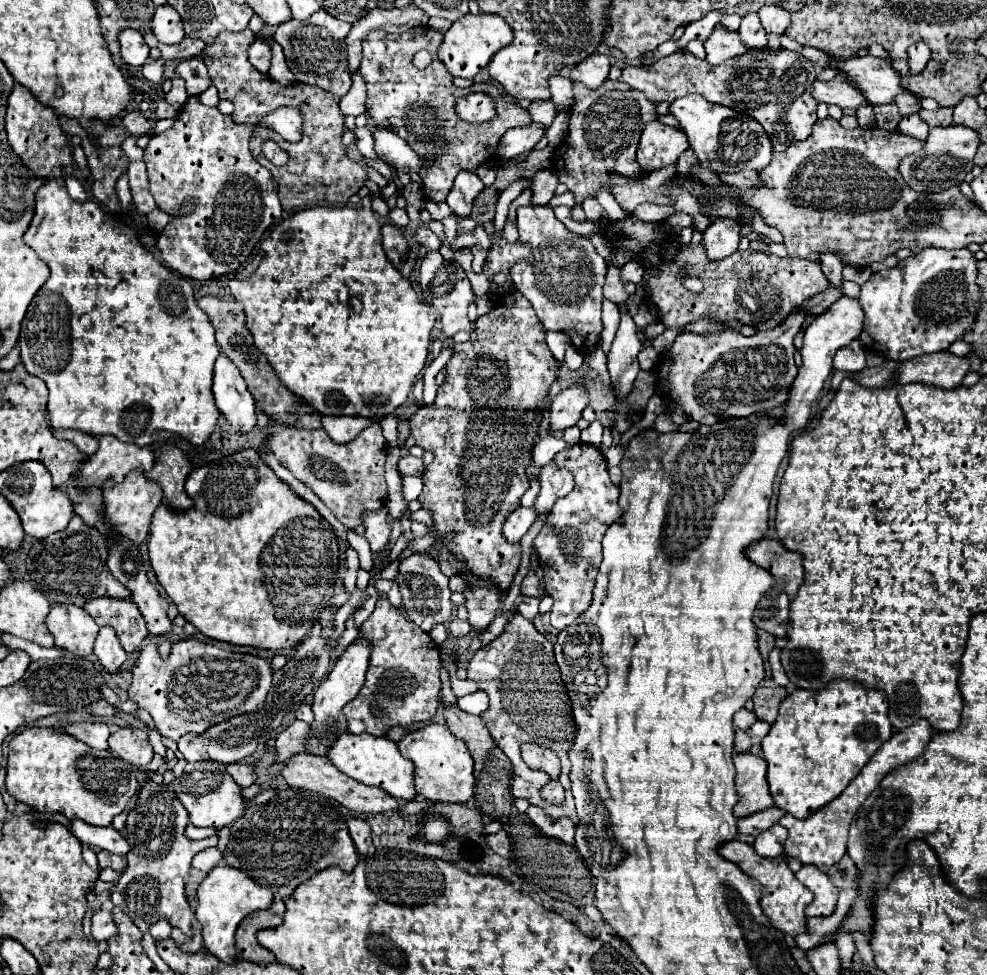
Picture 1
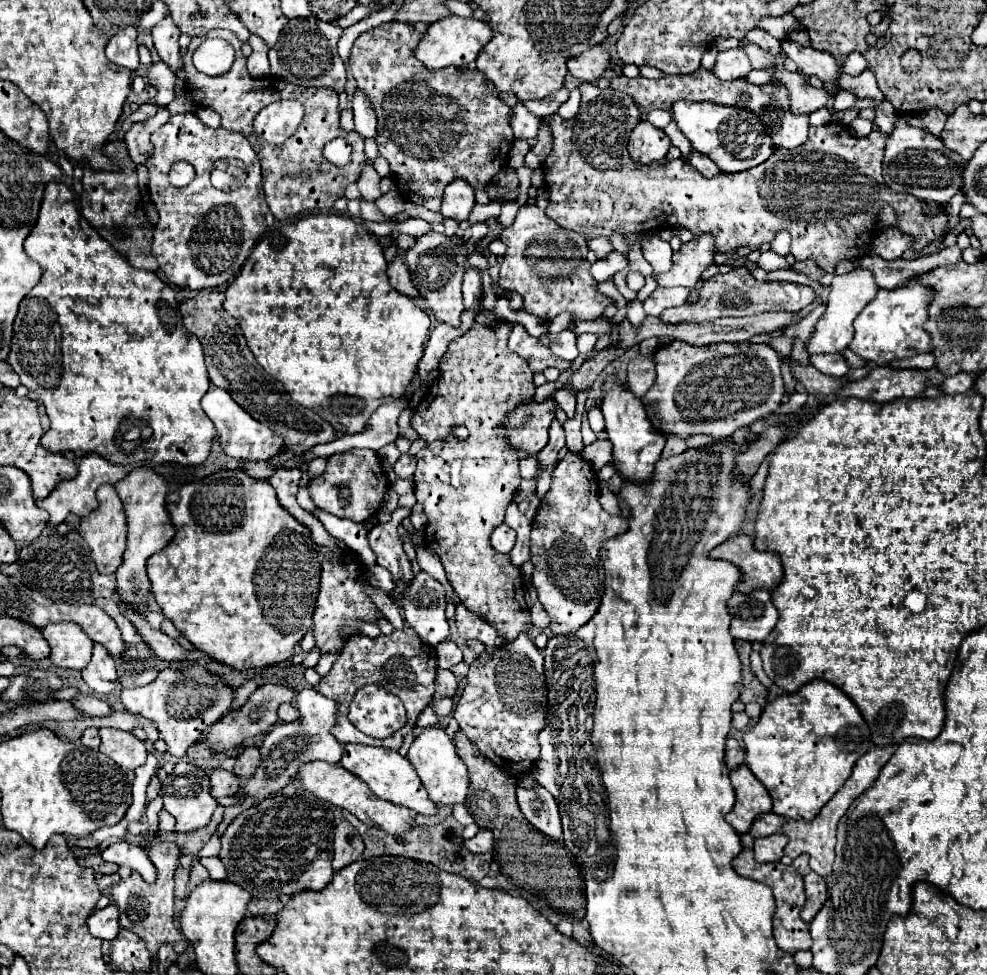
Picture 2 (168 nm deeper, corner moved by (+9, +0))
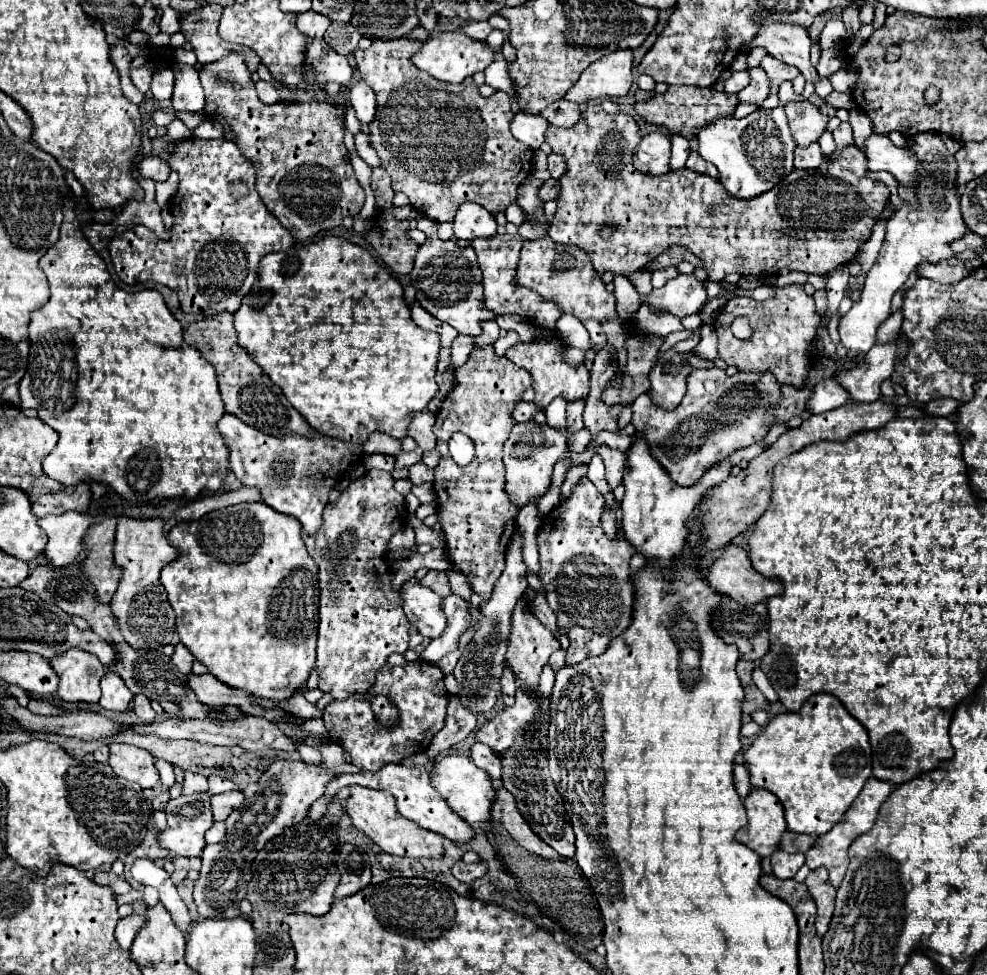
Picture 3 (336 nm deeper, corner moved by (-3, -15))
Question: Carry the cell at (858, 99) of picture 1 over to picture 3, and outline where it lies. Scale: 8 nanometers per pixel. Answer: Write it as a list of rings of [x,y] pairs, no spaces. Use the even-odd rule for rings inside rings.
[[[809,101],[787,103],[787,105],[785,105],[785,113],[787,113],[787,117],[789,117],[791,135],[793,135],[795,143],[801,145],[801,147],[817,141],[819,135],[827,129],[829,117],[823,115],[823,113],[819,111],[819,107],[815,107],[815,105],[809,103]]]

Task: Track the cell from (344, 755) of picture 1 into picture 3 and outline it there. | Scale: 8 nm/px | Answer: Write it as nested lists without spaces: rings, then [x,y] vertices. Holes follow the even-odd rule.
[[[385,765],[381,767],[381,771],[359,771],[359,773],[343,773],[337,779],[333,779],[333,783],[327,785],[325,793],[320,799],[315,801],[309,809],[309,817],[312,821],[320,819],[327,811],[327,806],[337,791],[347,787],[347,785],[361,785],[361,787],[369,787],[369,789],[381,789],[387,791],[395,797],[397,801],[397,809],[403,817],[415,821],[419,827],[429,829],[433,833],[439,833],[455,843],[463,843],[469,841],[473,837],[473,829],[471,825],[467,825],[457,813],[449,811],[449,807],[445,807],[443,797],[431,787],[429,783],[429,771],[417,771],[417,769],[407,769],[403,765]]]

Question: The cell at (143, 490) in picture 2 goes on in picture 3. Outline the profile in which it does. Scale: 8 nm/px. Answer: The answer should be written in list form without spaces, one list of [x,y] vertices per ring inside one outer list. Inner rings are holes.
[[[121,515],[117,521],[115,561],[119,567],[123,567],[123,577],[109,605],[119,621],[125,641],[137,649],[157,649],[161,645],[179,641],[175,635],[175,613],[159,581],[161,569],[177,557],[177,549],[169,545],[163,525],[165,521],[161,517],[135,519]]]

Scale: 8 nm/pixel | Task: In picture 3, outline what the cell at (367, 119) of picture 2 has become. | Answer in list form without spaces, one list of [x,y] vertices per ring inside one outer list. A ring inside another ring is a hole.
[[[357,81],[351,85],[349,89],[349,103],[357,113],[357,119],[363,125],[369,125],[375,119],[375,111],[377,111],[377,101],[375,101],[375,91],[363,83]]]

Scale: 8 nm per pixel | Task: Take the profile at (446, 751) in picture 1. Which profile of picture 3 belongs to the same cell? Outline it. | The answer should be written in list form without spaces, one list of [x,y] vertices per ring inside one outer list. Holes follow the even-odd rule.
[[[447,753],[445,757],[437,759],[431,767],[431,785],[441,793],[447,805],[469,825],[479,825],[489,819],[491,803],[493,803],[493,779],[481,771],[467,755],[463,753]]]

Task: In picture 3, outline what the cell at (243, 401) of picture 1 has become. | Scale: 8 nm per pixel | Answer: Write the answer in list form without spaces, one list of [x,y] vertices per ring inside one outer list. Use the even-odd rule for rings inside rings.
[[[231,413],[223,415],[223,419],[217,423],[217,429],[229,447],[229,469],[235,473],[235,477],[247,487],[261,489],[261,501],[275,511],[299,519],[305,535],[315,535],[321,529],[321,515],[329,491],[345,473],[349,473],[363,451],[361,445],[343,443],[319,433],[315,433],[313,439],[293,434],[282,438],[271,437],[245,425]]]

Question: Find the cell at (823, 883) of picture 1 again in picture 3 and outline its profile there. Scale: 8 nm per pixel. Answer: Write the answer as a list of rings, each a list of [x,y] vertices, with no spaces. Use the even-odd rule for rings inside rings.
[[[819,867],[817,871],[811,871],[809,877],[805,879],[805,885],[809,887],[811,897],[817,903],[817,921],[815,929],[817,935],[823,937],[827,933],[831,915],[833,915],[833,903],[835,903],[835,887],[827,879],[827,869]]]

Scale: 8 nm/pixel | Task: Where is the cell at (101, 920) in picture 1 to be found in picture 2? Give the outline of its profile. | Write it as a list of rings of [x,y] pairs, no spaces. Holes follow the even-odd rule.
[[[109,904],[103,910],[95,910],[93,916],[89,916],[87,926],[93,936],[101,940],[113,940],[119,934],[119,910],[115,904]]]

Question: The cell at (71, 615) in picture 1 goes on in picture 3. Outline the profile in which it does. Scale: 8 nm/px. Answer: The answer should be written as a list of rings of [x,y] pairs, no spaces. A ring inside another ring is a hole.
[[[71,647],[65,655],[55,655],[51,667],[59,675],[57,697],[69,703],[85,701],[97,703],[101,697],[99,681],[105,673],[105,667],[95,655]]]

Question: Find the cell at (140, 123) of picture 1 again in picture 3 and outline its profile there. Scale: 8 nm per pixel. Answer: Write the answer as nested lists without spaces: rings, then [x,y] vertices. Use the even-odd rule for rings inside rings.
[[[147,155],[147,157],[143,157],[143,159],[139,161],[137,169],[139,169],[139,173],[141,173],[143,177],[149,177],[149,179],[153,179],[153,181],[165,181],[165,179],[169,177],[169,173],[171,173],[167,161],[161,159],[161,157],[157,157],[157,155]]]

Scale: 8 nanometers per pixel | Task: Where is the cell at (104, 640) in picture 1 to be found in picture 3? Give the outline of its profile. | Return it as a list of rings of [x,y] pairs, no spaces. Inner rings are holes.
[[[109,671],[103,675],[101,689],[103,689],[103,695],[99,699],[101,707],[105,707],[109,711],[127,711],[127,707],[133,699],[133,693],[125,687],[123,679],[115,671]]]

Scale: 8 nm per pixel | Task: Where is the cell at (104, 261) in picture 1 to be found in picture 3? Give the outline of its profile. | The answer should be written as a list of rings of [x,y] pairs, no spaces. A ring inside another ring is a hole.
[[[65,205],[63,211],[63,225],[61,225],[61,233],[59,233],[59,241],[41,257],[39,267],[43,269],[43,273],[49,279],[51,285],[51,299],[47,301],[47,305],[43,305],[39,311],[35,311],[31,315],[31,323],[29,323],[29,367],[19,383],[19,397],[21,397],[21,407],[23,409],[37,409],[39,419],[49,423],[49,427],[53,427],[59,433],[59,443],[57,447],[43,459],[43,471],[53,477],[55,481],[63,483],[63,485],[73,485],[79,481],[101,481],[101,483],[109,483],[115,493],[119,493],[121,497],[125,497],[129,503],[147,503],[153,501],[157,497],[184,497],[187,499],[196,499],[203,489],[207,489],[212,478],[217,483],[217,473],[227,473],[227,447],[217,431],[217,421],[221,419],[221,415],[225,413],[223,409],[223,401],[217,389],[217,377],[215,377],[215,369],[211,363],[205,361],[205,357],[201,355],[201,351],[189,347],[183,341],[183,327],[181,323],[175,319],[175,315],[169,311],[163,295],[157,289],[143,289],[139,293],[127,293],[123,289],[117,287],[117,283],[113,281],[111,273],[107,271],[105,261],[97,255],[97,251],[89,245],[89,241],[85,239],[83,231],[79,229],[79,221],[77,215],[73,211],[73,205]]]

